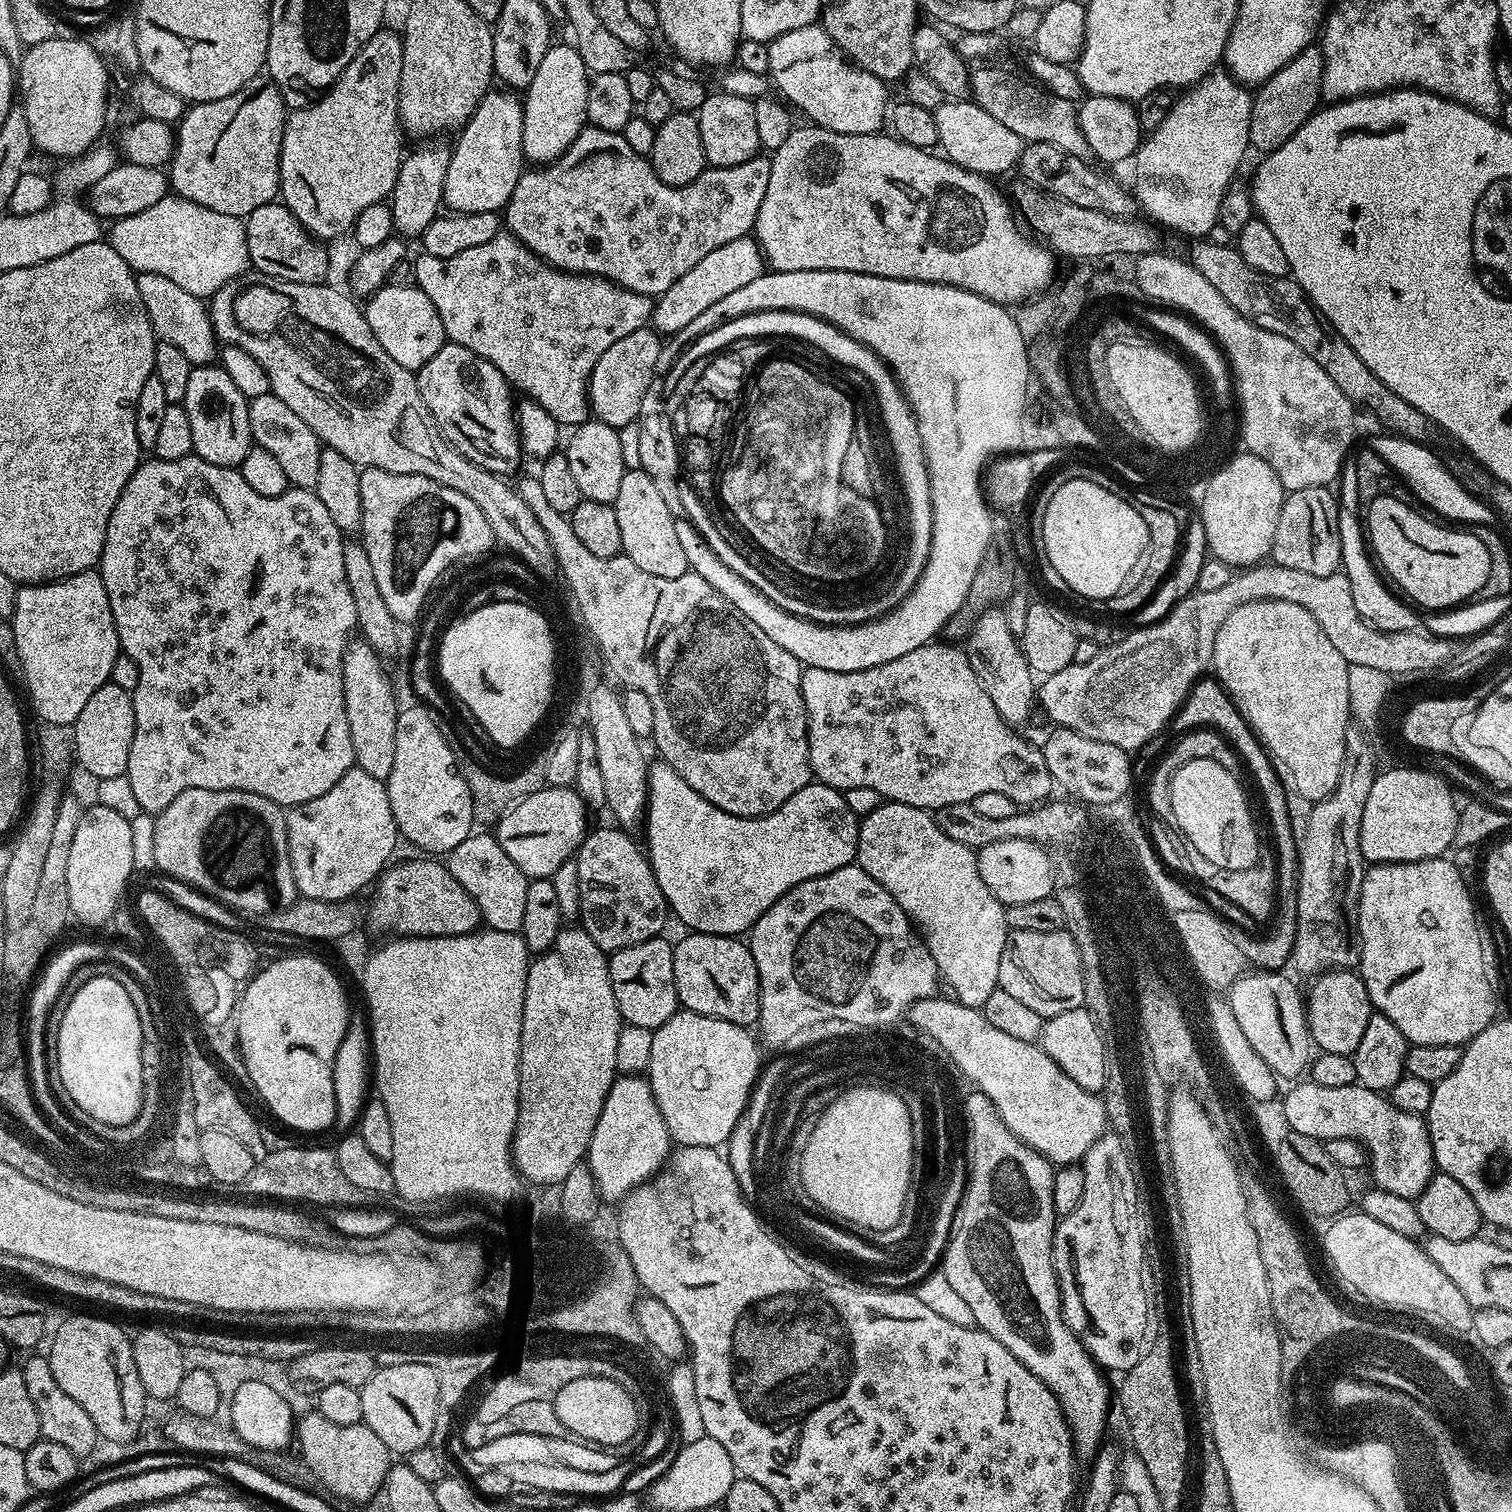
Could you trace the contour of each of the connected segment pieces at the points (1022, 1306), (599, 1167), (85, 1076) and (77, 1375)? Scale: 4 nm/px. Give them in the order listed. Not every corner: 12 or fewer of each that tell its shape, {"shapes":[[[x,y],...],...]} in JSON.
{"shapes":[[[972,1090],[942,1257],[1058,1398],[1081,1461],[1108,1384],[1064,1320],[1054,1165]],[[640,1074],[612,1083],[586,1163],[601,1201],[623,1201],[674,1141]],[[110,974],[55,1025],[58,1084],[122,1126],[143,1102],[142,1026]],[[68,1316],[54,1378],[112,1444],[144,1424],[133,1337]]]}

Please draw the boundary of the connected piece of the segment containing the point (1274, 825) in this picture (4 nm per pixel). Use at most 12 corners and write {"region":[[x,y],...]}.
{"region":[[1219,681],[1193,685],[1170,728],[1216,729],[1252,776],[1273,849],[1299,853],[1285,783]]}

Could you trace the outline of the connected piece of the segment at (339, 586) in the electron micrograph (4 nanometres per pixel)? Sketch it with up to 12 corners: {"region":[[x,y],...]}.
{"region":[[137,466],[98,571],[126,775],[287,810],[353,768],[315,491]]}

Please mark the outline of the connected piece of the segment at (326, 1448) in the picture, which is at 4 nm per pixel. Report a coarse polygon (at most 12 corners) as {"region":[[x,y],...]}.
{"region":[[309,1410],[294,1428],[325,1493],[364,1504],[383,1489],[386,1442]]}

